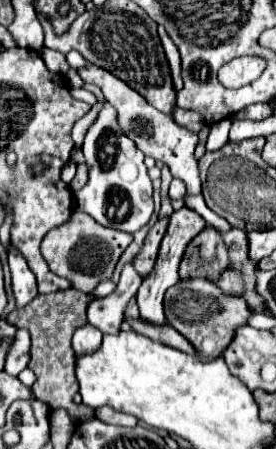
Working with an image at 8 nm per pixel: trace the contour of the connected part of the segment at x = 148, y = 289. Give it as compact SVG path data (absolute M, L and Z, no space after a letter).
M181 209L179 213L173 213L171 215L171 223L169 223L169 229L161 241L161 249L159 249L159 259L157 259L157 265L153 269L153 273L143 279L139 291L137 291L137 305L139 305L139 313L141 313L141 319L145 323L151 323L151 325L165 325L165 315L163 315L163 293L175 285L179 281L179 263L183 259L183 253L189 245L189 241L199 233L203 231L207 223L203 221L201 215L193 213L191 209Z

